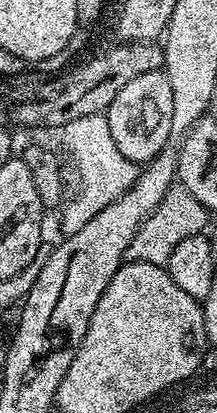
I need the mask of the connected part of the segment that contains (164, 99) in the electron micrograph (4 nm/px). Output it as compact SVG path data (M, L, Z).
M163 70L142 73L134 81L122 85L122 93L114 97L106 112L110 134L122 155L137 165L146 165L160 152L170 137L170 121L174 117L174 93Z

